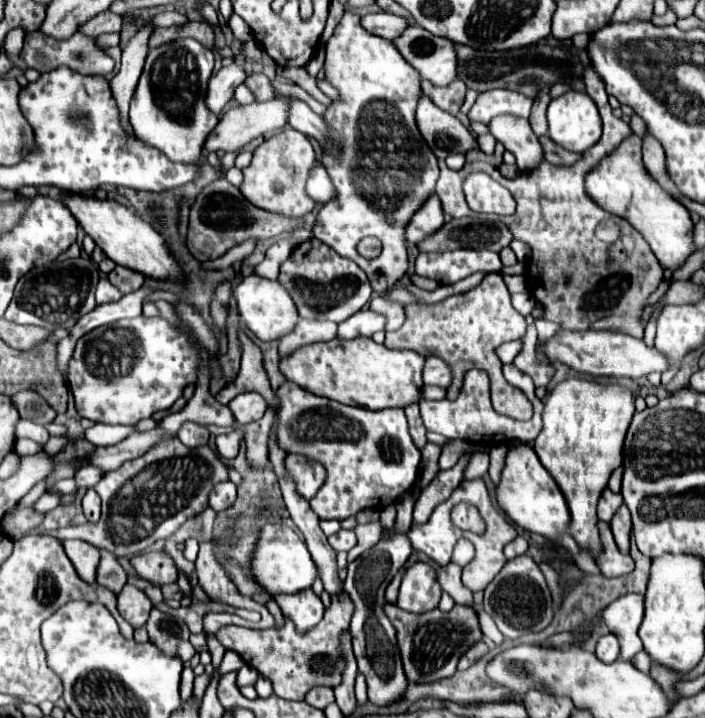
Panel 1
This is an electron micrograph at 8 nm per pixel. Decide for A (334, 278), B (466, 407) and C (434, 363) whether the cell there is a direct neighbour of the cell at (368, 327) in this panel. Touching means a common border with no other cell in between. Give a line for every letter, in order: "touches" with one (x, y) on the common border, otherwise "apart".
A: touches (352, 315)
B: apart
C: apart

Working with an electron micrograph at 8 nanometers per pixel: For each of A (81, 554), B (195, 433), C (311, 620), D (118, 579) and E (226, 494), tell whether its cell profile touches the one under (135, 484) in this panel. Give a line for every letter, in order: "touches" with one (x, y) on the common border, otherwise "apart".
A: touches (85, 541)
B: touches (189, 446)
C: apart
D: touches (110, 552)
E: touches (212, 489)

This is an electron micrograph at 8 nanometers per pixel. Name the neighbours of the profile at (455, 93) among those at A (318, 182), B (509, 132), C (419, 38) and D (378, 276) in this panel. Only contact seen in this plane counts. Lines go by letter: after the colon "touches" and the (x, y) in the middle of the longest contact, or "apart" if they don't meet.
A: apart
B: apart
C: touches (437, 84)
D: touches (420, 86)

